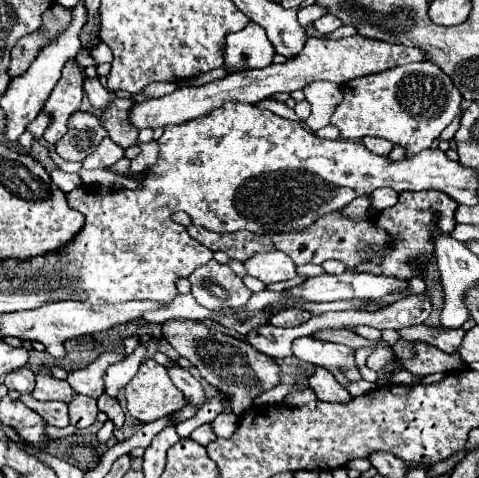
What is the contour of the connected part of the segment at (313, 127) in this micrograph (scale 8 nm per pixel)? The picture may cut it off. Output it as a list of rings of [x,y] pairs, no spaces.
[[[313,81],[303,87],[303,93],[313,109],[309,119],[305,121],[305,127],[309,131],[317,131],[329,125],[331,113],[335,111],[335,107],[339,105],[343,97],[343,87],[337,83],[329,83],[329,81]]]

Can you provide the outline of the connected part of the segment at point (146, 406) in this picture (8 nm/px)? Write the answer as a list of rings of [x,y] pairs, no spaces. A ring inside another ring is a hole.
[[[153,359],[141,363],[139,373],[127,383],[127,411],[141,423],[161,419],[185,407],[183,393],[173,385],[167,369]]]

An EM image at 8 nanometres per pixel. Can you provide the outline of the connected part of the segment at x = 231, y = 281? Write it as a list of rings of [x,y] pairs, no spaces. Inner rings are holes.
[[[211,259],[207,265],[195,269],[189,277],[191,293],[199,305],[207,309],[225,309],[225,307],[243,307],[251,297],[251,291],[243,285],[243,279],[237,277],[227,265]]]

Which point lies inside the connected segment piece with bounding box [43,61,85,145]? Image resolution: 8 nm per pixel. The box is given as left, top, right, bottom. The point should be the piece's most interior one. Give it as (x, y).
(65, 99)

